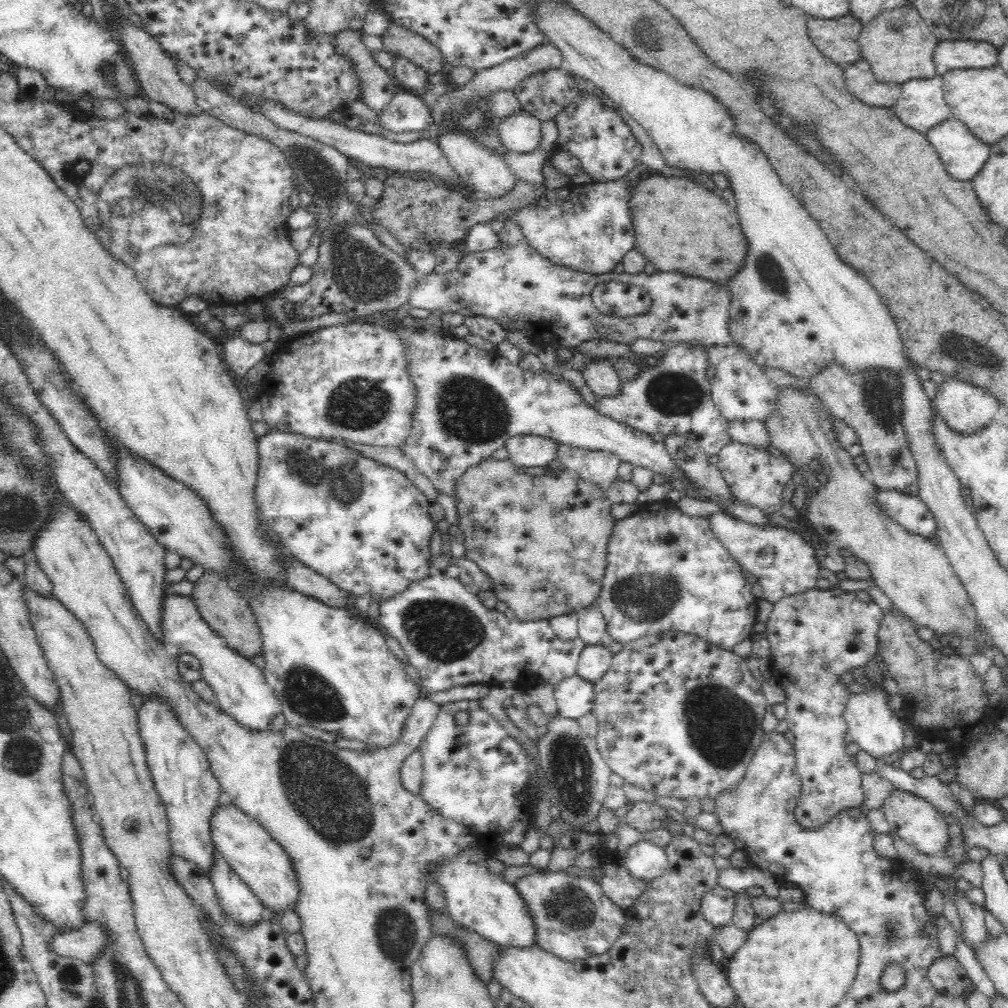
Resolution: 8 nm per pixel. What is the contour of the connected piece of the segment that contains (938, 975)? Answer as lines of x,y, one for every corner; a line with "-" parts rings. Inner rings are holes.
954,955
940,956
936,962
932,962
927,975
937,994
944,996
960,996
971,982
966,969

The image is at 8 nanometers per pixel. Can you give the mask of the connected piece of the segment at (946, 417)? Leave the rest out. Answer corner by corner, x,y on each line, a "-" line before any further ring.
949,378
937,386
936,396
932,399
934,410
952,431
962,435
978,433
996,418
1000,403
992,393
979,386
968,384
965,380

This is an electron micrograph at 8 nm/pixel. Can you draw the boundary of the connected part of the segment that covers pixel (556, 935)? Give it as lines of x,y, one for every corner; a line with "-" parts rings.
538,871
531,872
528,875
524,875
519,878
513,885
516,887
516,890
520,893
520,897
526,903
528,911
530,911
530,916
532,917
532,922
535,926
535,945
539,946
542,950
549,952
556,956
556,958
561,958
562,960
582,960
587,959
588,957
596,957
599,954
606,952
614,943
615,940
621,936
621,933
624,931
625,922
627,921
626,915
622,909
620,909
608,896
604,895
604,891
600,888
600,885
586,876
572,876
566,871

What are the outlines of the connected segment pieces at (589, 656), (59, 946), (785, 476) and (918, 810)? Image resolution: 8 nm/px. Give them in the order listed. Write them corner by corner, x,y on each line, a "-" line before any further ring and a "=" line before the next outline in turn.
588,644
583,648
577,664
576,675
588,682
596,682
606,674
612,664
613,653
609,647
=
87,921
79,930
70,930
64,934
52,934
50,947
58,953
82,962
94,964
94,958
106,948
108,935
98,921
=
730,440
718,452
717,467
722,473
726,484
738,501
744,501
770,514
779,512
782,502
782,490
792,478
793,464
781,457
776,457
775,451
760,450
750,444
742,444
=
895,788
890,797
884,802
882,811
889,822
889,831
914,846
916,851
928,856
944,853
949,842
949,827
944,820
944,816
927,801
910,792

